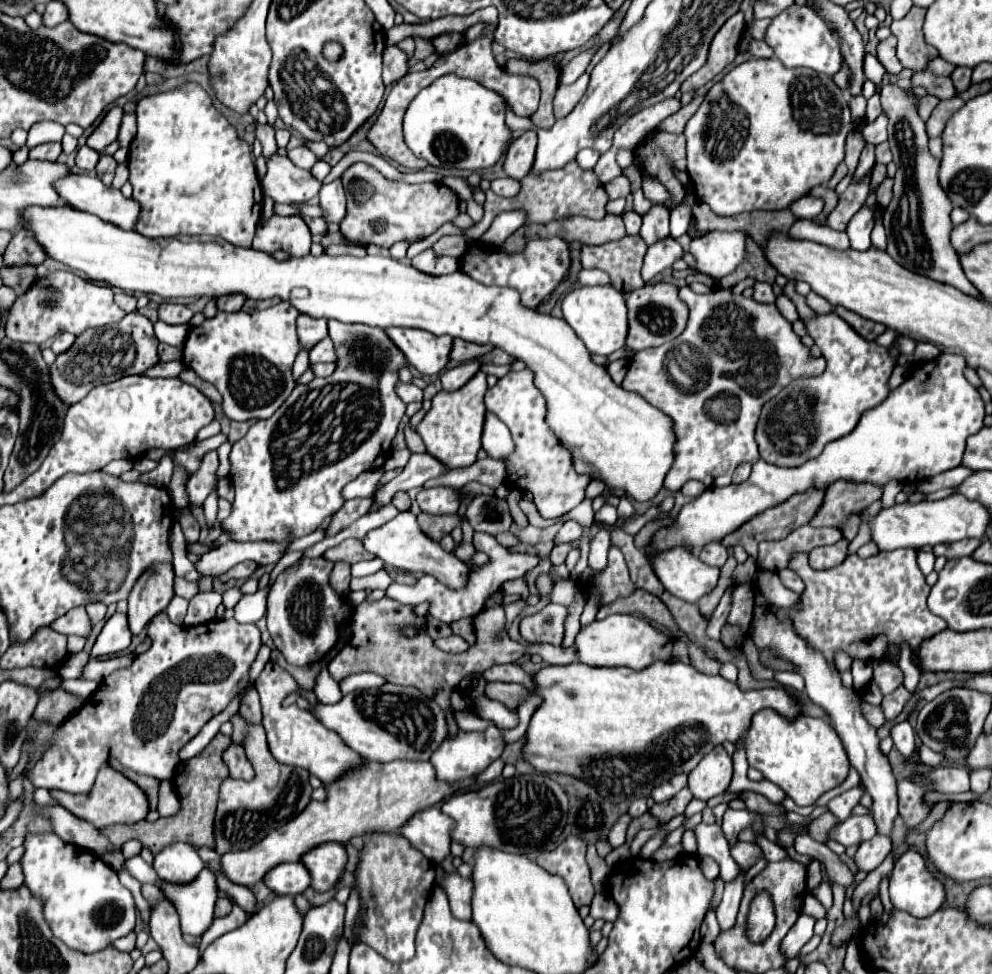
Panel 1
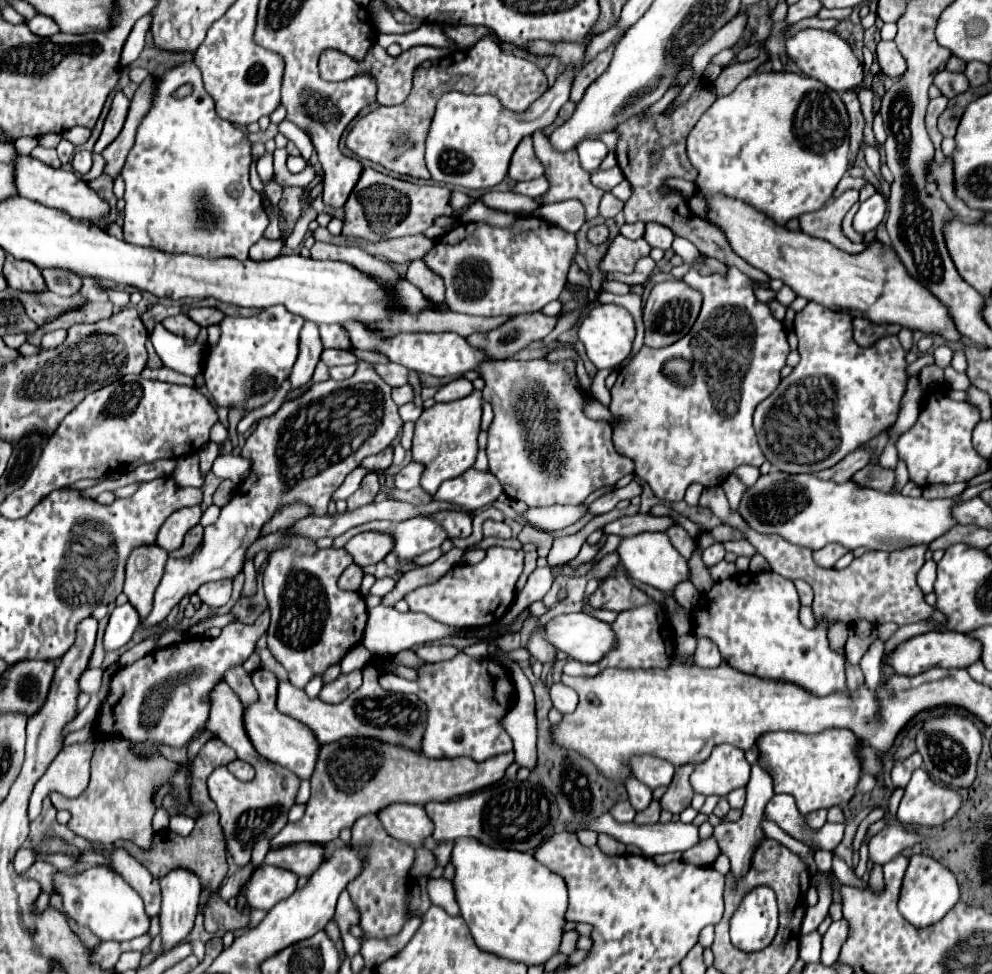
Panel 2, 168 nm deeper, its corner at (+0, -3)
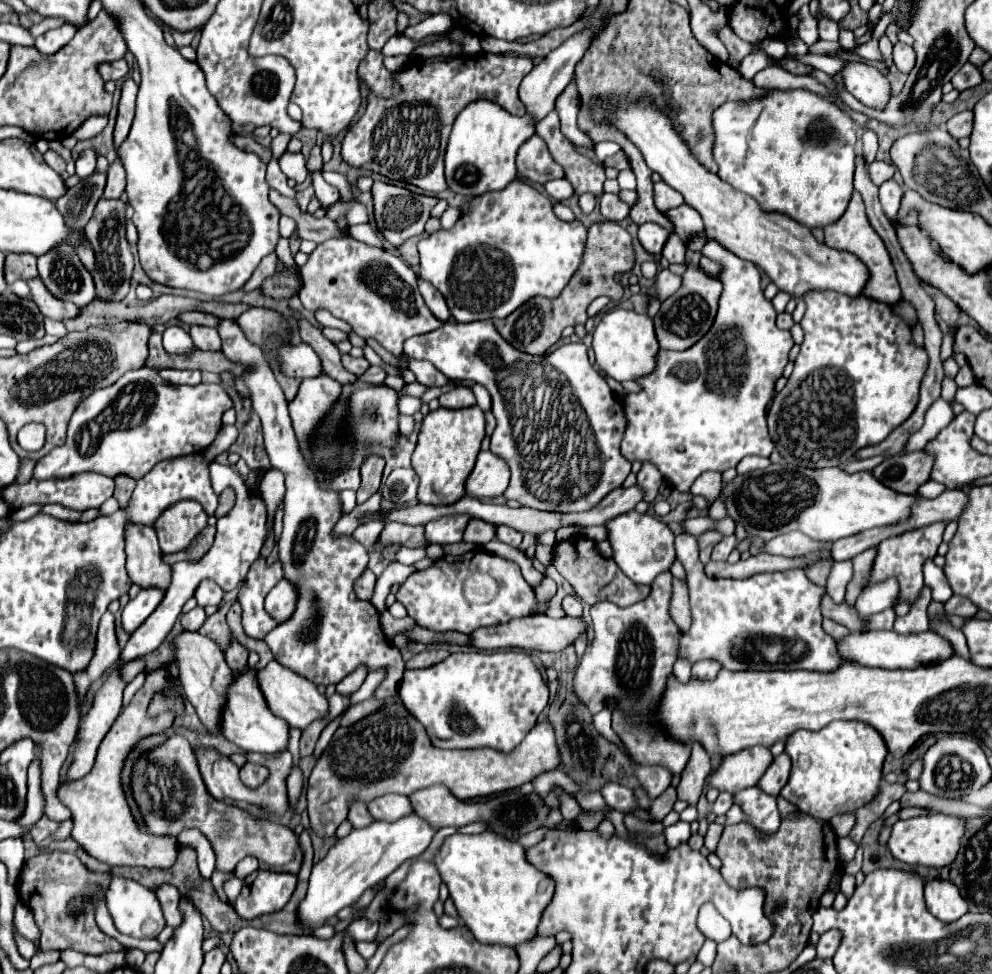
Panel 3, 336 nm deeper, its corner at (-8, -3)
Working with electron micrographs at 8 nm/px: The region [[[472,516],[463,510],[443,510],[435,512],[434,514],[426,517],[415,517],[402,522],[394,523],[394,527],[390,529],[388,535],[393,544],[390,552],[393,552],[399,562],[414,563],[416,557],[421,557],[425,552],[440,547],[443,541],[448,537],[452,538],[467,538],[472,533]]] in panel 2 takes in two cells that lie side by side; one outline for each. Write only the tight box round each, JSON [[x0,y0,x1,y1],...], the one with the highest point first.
[[428,510,472,539],[388,517,448,563]]

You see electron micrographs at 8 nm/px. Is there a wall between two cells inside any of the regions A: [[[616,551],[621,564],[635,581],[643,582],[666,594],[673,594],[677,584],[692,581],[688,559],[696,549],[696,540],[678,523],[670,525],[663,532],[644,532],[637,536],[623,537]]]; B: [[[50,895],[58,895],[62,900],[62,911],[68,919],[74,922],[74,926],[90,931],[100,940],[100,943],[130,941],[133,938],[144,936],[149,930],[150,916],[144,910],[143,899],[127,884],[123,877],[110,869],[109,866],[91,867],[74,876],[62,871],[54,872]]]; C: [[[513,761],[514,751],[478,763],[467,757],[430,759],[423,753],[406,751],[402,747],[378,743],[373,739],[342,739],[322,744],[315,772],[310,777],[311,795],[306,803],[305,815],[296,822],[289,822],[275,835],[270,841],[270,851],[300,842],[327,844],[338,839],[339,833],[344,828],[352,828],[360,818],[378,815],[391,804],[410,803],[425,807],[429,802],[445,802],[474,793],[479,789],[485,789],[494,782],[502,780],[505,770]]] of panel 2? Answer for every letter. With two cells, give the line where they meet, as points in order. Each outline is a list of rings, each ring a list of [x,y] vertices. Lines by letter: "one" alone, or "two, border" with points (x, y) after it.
A: two, border (664, 530), (664, 533), (677, 550), (687, 559)
B: one
C: one

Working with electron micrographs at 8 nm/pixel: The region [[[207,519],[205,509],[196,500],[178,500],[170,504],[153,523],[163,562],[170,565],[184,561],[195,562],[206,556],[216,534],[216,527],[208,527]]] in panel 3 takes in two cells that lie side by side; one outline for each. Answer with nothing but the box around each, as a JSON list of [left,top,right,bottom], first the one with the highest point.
[[153,500,208,553],[162,527,216,564]]

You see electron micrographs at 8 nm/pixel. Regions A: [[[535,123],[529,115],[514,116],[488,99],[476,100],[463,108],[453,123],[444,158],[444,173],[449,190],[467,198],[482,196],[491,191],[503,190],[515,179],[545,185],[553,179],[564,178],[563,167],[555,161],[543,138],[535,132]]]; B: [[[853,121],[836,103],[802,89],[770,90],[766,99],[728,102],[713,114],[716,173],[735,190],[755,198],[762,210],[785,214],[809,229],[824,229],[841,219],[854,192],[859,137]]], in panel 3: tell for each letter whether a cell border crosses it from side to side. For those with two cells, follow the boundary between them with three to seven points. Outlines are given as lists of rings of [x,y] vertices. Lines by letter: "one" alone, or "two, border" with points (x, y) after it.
A: two, border (536, 133), (516, 151), (515, 166), (519, 177)
B: one

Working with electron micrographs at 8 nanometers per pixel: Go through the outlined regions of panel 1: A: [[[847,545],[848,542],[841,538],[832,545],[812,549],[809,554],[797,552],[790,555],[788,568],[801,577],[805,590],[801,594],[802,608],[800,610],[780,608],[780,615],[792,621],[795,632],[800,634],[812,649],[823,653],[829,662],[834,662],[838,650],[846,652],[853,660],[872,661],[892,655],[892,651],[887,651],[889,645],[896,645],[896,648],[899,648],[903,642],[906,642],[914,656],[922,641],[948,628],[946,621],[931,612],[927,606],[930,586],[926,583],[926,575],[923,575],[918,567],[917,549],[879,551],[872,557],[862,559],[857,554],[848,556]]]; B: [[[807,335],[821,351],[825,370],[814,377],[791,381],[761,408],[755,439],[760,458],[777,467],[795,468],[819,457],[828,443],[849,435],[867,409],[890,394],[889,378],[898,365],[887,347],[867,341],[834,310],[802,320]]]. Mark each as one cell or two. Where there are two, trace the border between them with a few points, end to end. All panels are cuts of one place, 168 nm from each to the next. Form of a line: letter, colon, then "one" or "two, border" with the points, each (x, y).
A: two, border (808, 554), (808, 563), (816, 569), (830, 568), (841, 562), (847, 555)
B: one

